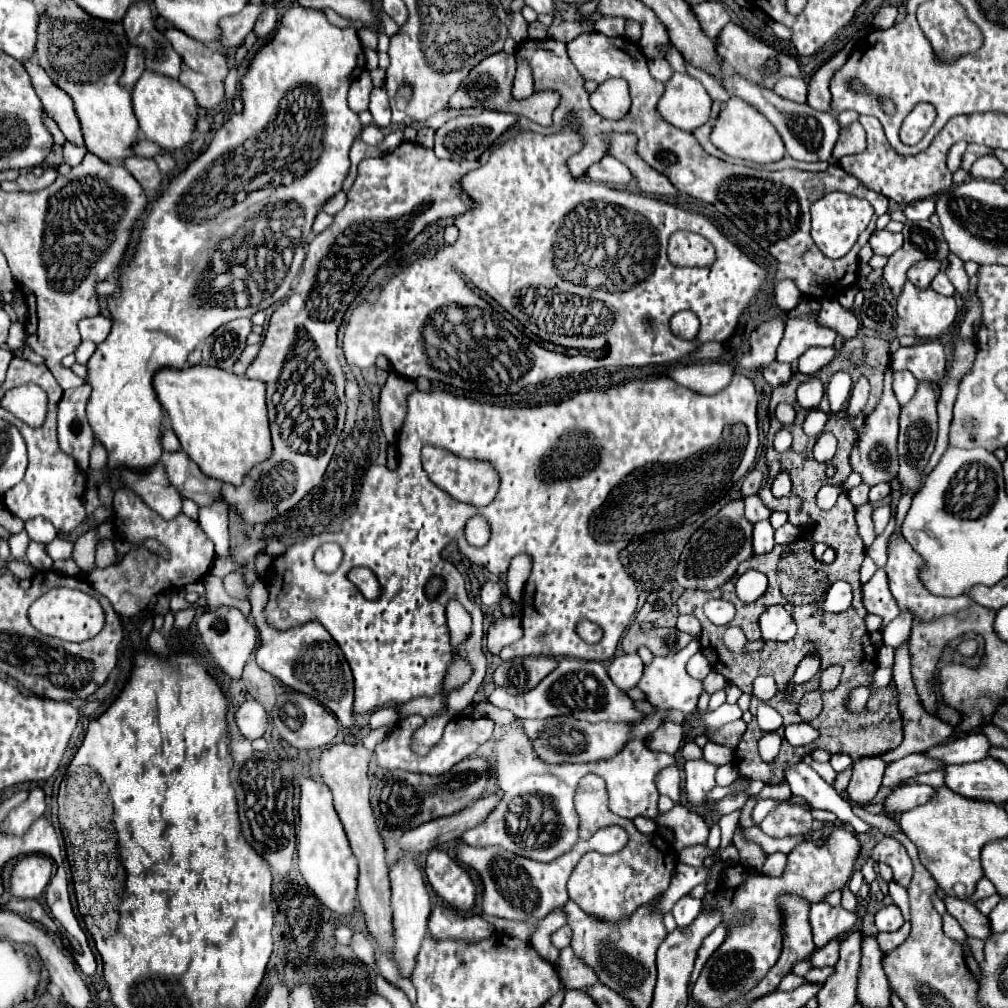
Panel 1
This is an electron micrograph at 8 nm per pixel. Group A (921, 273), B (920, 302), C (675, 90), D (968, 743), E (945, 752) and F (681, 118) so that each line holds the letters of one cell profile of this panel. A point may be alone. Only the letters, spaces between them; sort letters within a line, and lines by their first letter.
A
B
C F
D E

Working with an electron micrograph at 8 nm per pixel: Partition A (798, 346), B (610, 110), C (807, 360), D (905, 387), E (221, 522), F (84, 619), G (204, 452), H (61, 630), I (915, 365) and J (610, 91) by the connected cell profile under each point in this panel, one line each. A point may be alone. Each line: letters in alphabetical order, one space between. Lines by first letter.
A
B J
C
D
E
F H
G
I

